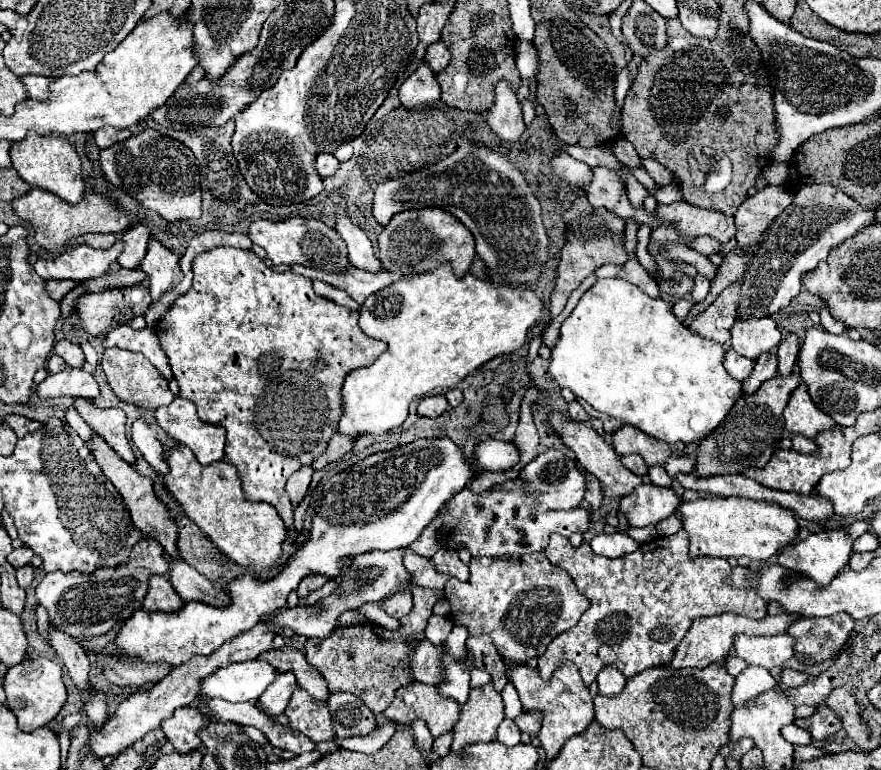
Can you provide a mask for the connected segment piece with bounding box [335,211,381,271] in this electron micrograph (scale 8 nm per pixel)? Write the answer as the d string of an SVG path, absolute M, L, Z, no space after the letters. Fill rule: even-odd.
M339 211L335 215L337 223L335 223L335 229L339 233L339 237L345 241L347 245L347 251L349 251L349 261L359 267L359 269L365 269L365 271L379 271L381 269L381 263L379 259L375 257L373 253L373 247L371 247L371 241L369 237L365 235L363 229L359 229L357 225L351 223L349 215L345 211Z

